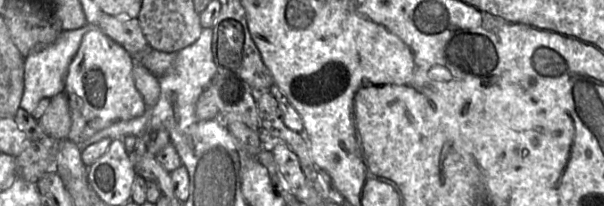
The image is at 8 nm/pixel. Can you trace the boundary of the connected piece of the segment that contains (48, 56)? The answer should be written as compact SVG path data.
M86 23L78 29L62 30L57 39L44 49L30 54L24 60L24 91L20 107L32 114L43 98L52 99L64 93L69 66L77 53L84 34L98 25Z

